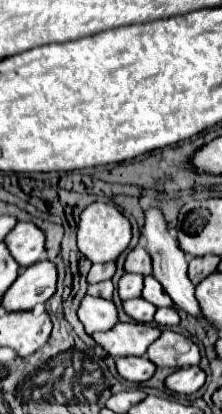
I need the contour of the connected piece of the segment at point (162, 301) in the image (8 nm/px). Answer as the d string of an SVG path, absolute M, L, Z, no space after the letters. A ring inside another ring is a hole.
M145 277L145 287L143 287L141 297L143 297L145 301L153 303L155 307L169 307L169 305L171 305L169 295L165 295L165 289L163 289L161 283L157 283L157 279L153 279L153 277Z

